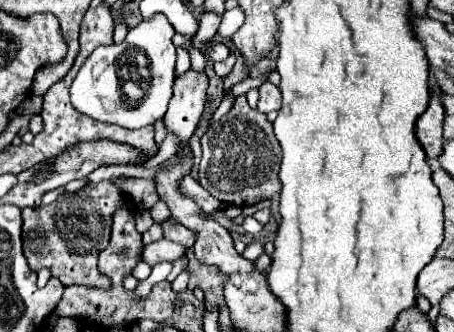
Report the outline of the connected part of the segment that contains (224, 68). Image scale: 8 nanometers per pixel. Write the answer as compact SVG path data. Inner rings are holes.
M231 52L227 60L223 60L223 62L215 62L215 66L213 66L215 74L217 74L219 78L225 78L225 76L233 70L233 66L235 66L235 58L237 58L237 56L235 56L235 52Z

